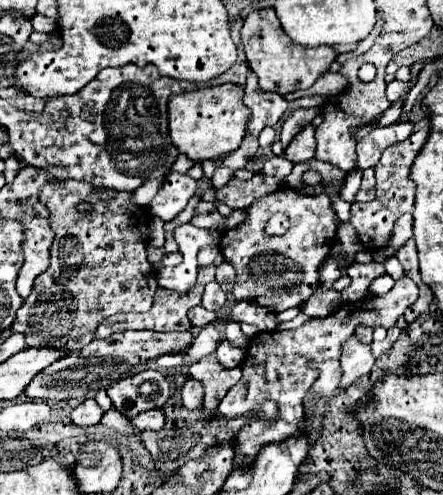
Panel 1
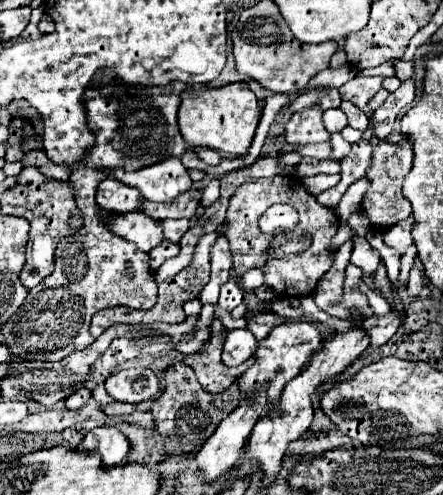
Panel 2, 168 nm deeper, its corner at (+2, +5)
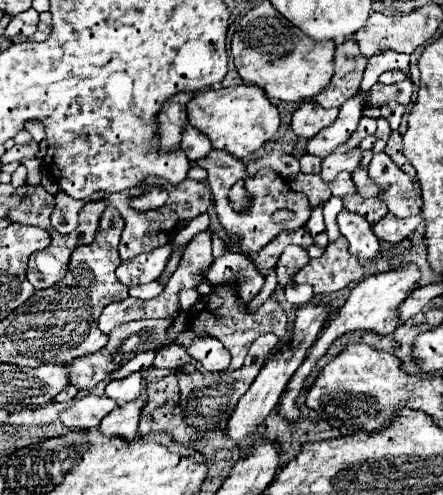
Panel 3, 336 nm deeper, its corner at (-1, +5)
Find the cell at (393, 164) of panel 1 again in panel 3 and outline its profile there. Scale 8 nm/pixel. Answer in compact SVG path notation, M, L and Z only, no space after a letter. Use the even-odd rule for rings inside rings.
M377 153L373 157L369 175L385 189L381 199L387 203L389 213L395 217L411 217L421 213L421 197L417 187L385 153Z

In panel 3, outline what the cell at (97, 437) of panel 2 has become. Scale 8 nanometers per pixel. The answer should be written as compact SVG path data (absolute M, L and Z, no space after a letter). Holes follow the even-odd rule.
M137 397L131 403L119 405L117 409L113 409L113 413L105 415L99 429L105 435L119 435L125 437L125 441L131 441L133 437L137 437L137 425L141 419L141 409L143 409L145 401L141 397Z

